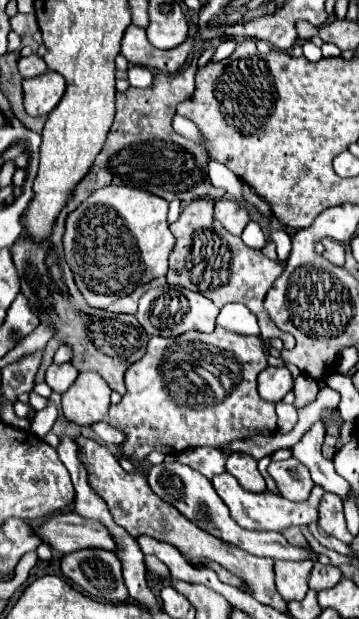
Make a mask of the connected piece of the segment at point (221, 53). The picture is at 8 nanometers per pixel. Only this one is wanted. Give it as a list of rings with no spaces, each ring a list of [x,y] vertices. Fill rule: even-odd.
[[[228,39],[228,41],[224,41],[218,49],[216,49],[216,53],[214,53],[214,61],[220,61],[220,59],[226,59],[226,57],[230,57],[232,55],[232,51],[236,49],[236,41],[232,41],[232,39]]]

